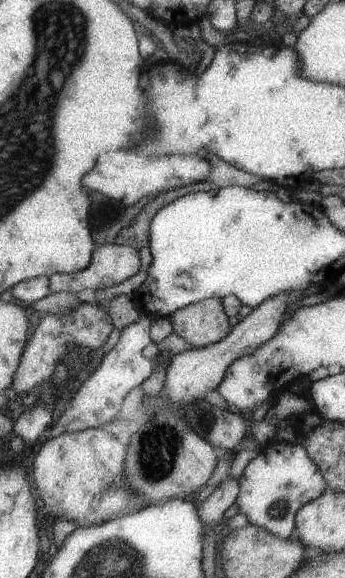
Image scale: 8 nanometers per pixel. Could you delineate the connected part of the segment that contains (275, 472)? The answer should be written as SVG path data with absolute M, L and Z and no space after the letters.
M272 439L251 461L247 461L243 470L237 476L239 492L235 499L238 513L244 515L248 524L254 524L272 533L280 539L286 539L295 535L294 516L299 507L318 497L326 487L324 478L316 464L308 457L304 446L296 443L286 443L278 439Z

